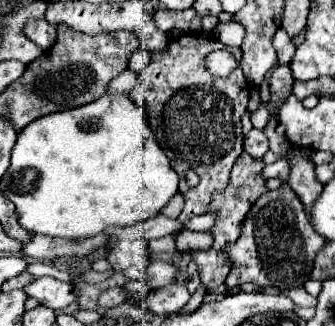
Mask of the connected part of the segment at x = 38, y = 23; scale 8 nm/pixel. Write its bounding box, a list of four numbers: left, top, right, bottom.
[24,18,56,50]

